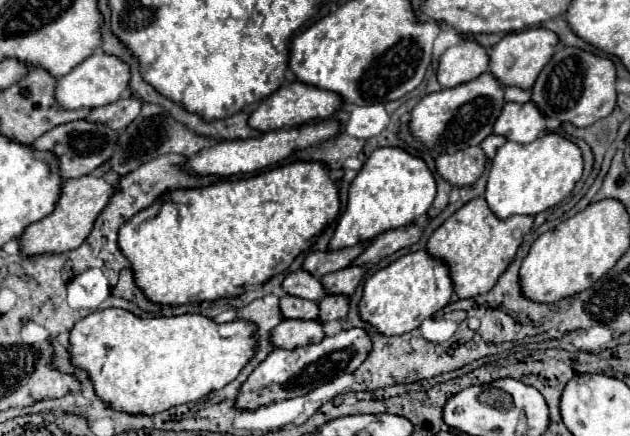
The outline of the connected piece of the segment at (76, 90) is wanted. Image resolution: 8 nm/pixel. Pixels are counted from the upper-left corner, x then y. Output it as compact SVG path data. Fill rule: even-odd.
M105 51L93 53L93 57L87 57L81 65L77 65L71 73L59 79L55 97L61 103L63 109L79 109L79 107L101 107L107 103L117 101L125 91L129 89L131 79L131 67L117 55L109 55Z

